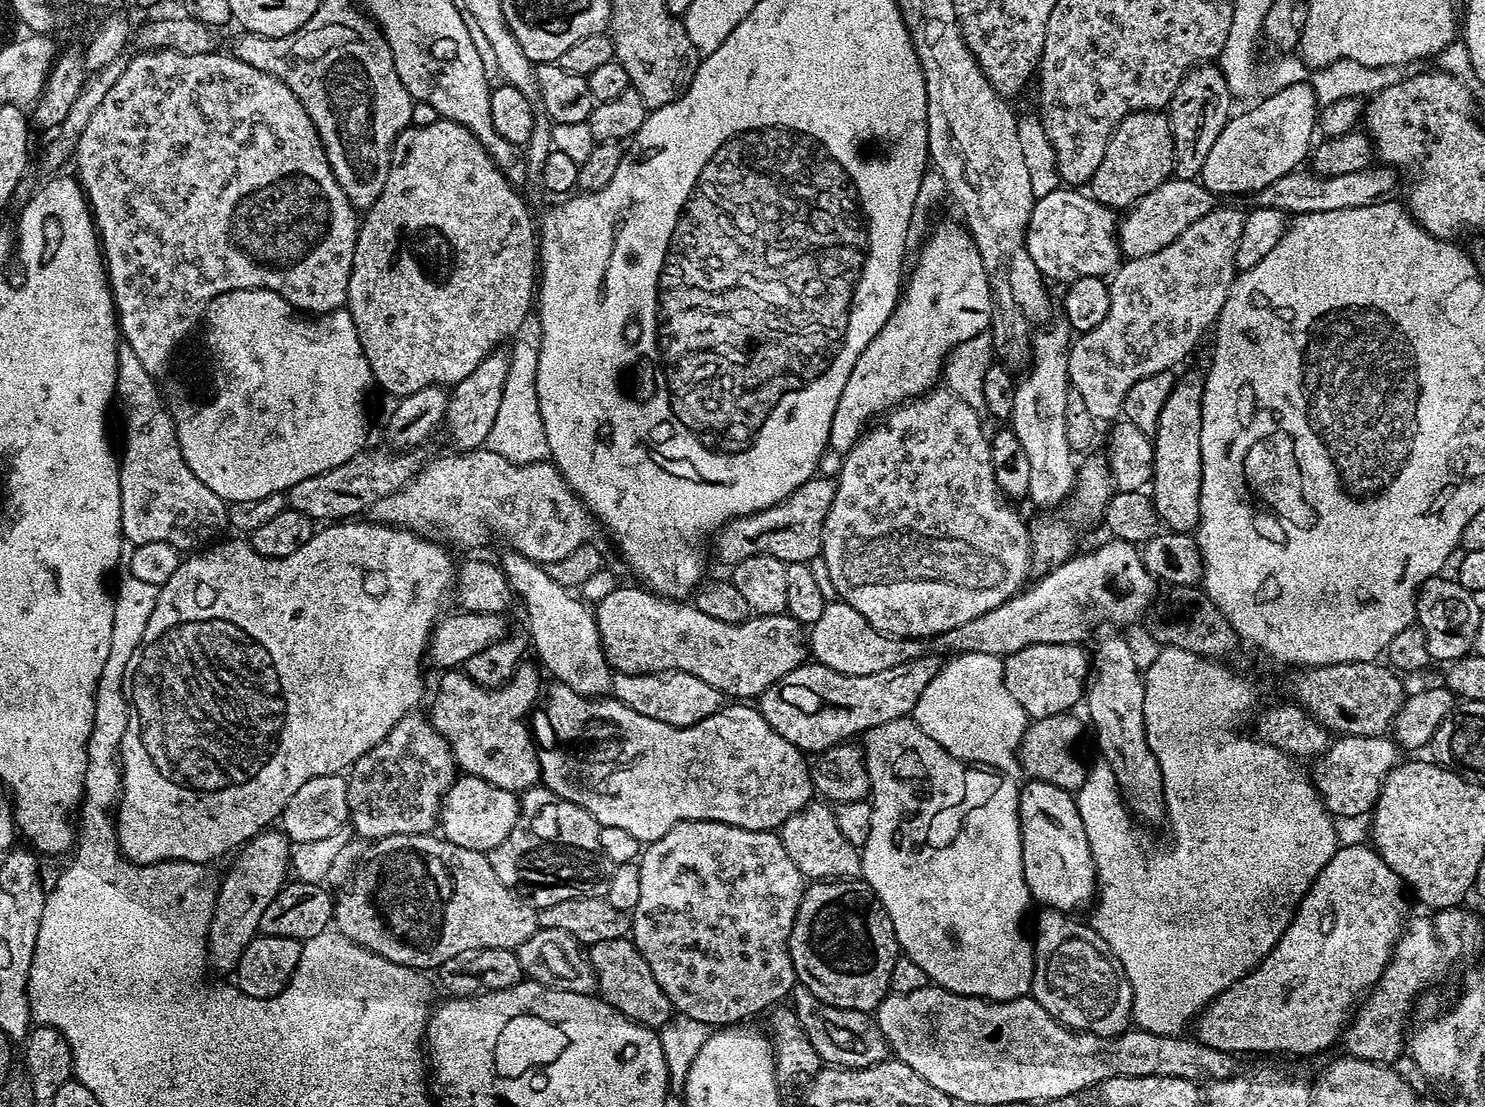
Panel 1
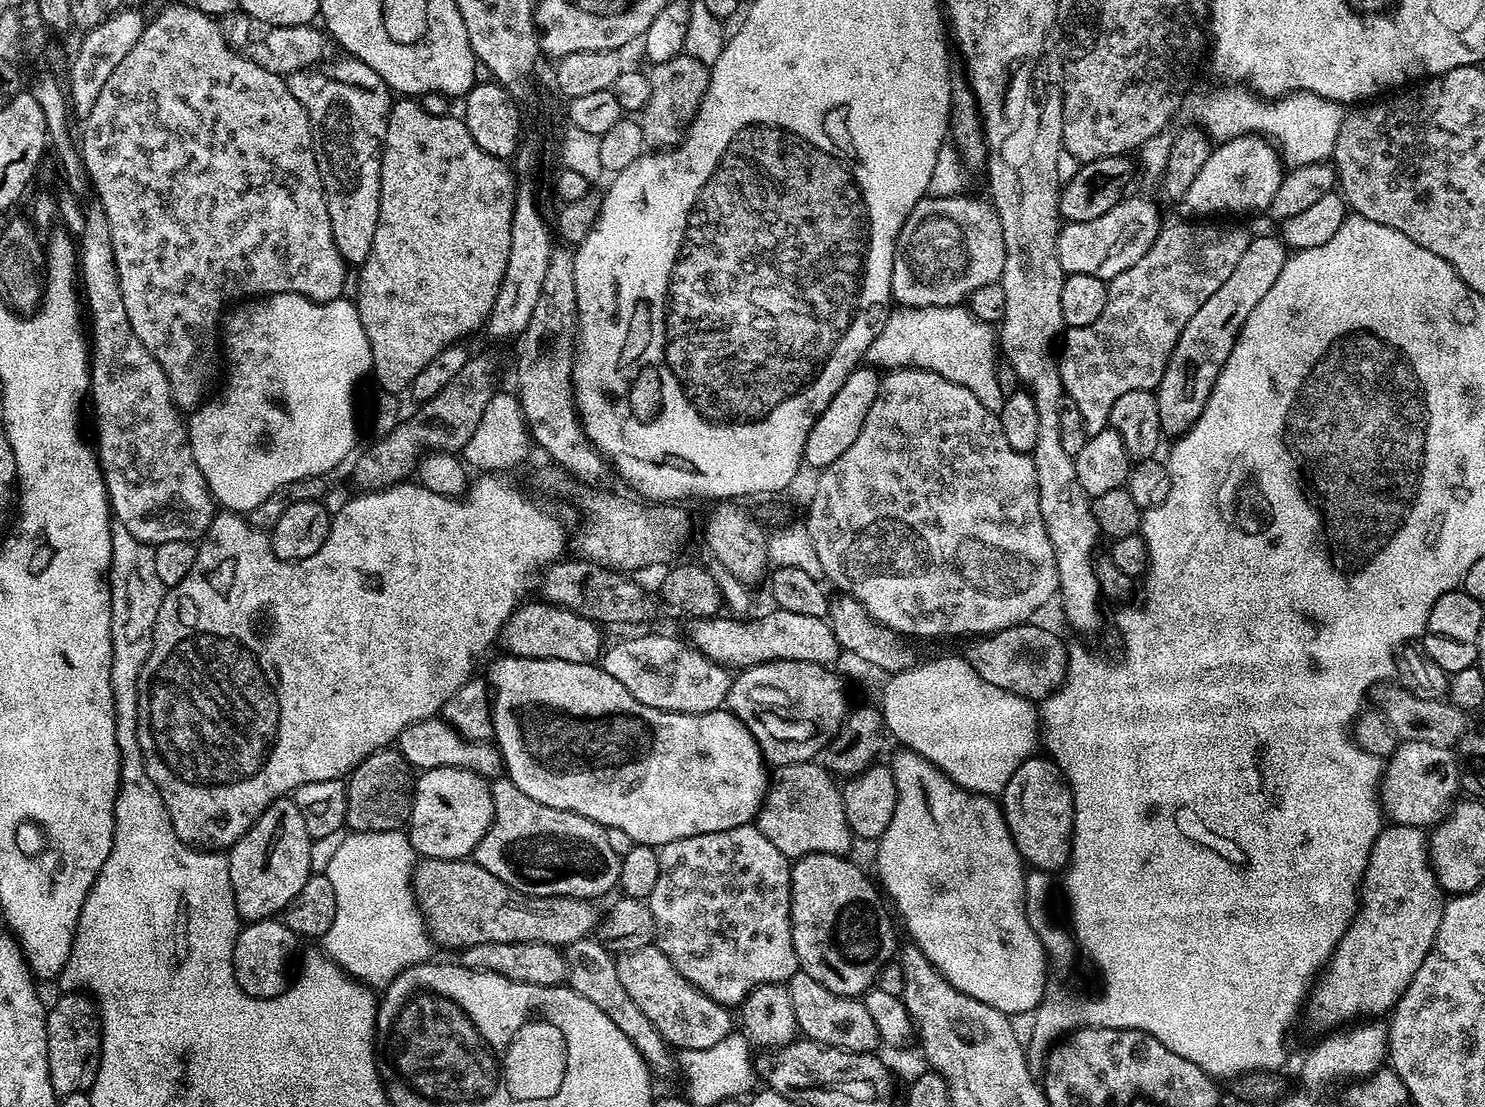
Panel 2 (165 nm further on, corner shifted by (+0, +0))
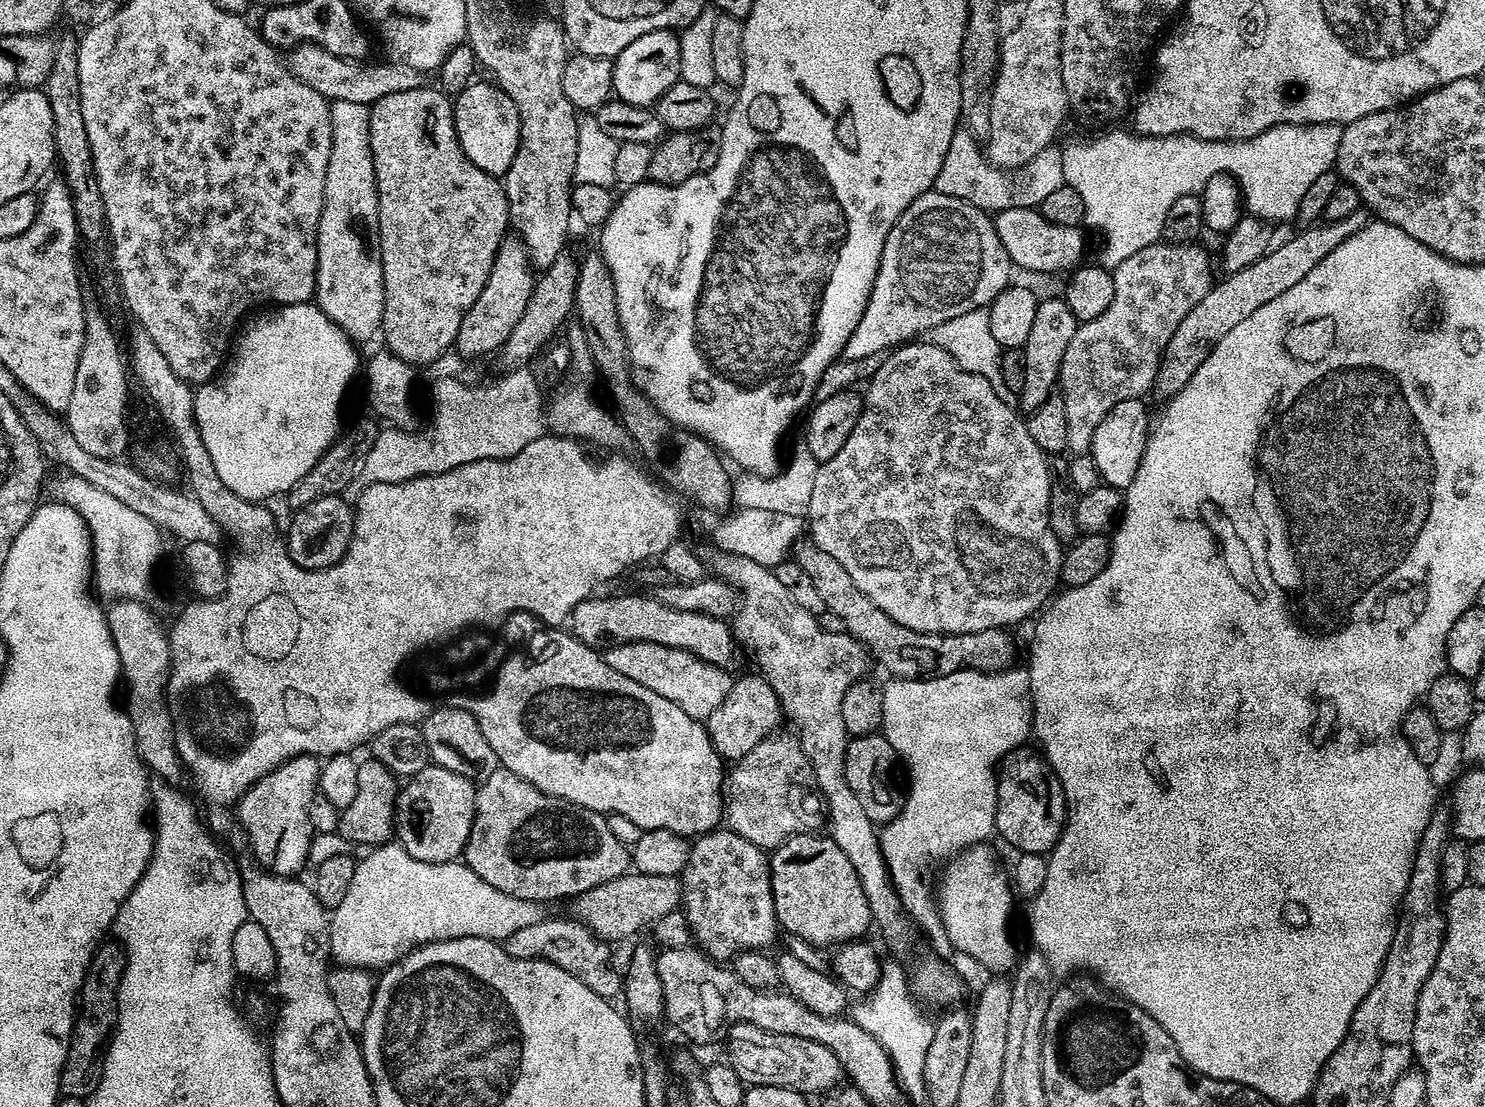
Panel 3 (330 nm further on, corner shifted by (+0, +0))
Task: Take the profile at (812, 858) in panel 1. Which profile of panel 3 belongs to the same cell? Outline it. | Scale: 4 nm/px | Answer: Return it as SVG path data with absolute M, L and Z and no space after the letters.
M792 734L780 735L767 736L750 754L735 761L722 789L727 827L765 850L775 850L795 836L815 833L826 824L820 787L799 740Z

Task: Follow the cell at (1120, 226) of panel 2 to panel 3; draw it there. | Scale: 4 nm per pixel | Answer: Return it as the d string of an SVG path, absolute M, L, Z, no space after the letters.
M1036 208L1003 209L992 216L992 222L999 241L1017 269L1025 268L1028 272L1060 272L1063 268L1075 269L1085 259L1081 229L1074 225L1056 225Z

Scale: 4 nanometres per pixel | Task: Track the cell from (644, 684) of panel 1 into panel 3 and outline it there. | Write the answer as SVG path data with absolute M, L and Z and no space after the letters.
M650 642L618 644L607 649L603 658L610 666L614 666L614 670L618 670L618 674L626 674L626 678L646 686L646 690L662 694L662 698L674 702L674 706L682 706L682 710L686 710L690 718L701 722L707 721L708 716L722 706L726 694L730 694L730 686L734 679L731 671L702 662L694 654Z

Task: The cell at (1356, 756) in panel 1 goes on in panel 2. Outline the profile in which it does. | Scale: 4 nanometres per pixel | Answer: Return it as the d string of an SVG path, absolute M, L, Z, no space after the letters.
M1418 741L1397 743L1382 768L1380 803L1385 817L1392 824L1431 829L1439 824L1457 803L1461 795L1460 772L1462 773L1461 765L1451 747L1443 748Z

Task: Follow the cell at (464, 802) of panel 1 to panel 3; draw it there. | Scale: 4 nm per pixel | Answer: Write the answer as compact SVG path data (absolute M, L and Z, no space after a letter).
M429 763L418 774L414 774L399 789L399 795L395 803L395 827L394 836L401 846L414 858L422 862L434 862L446 864L455 861L461 855L470 838L470 830L476 813L477 785L467 780L462 774L454 774L454 770L446 770L442 766Z

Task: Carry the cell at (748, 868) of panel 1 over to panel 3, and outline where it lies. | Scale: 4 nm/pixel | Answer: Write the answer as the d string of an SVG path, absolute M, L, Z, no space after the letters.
M713 830L697 836L691 841L688 849L688 861L682 873L682 911L684 917L688 920L688 925L692 931L692 939L695 947L705 952L711 960L717 962L732 962L742 952L755 952L757 950L767 949L767 944L772 944L776 940L778 925L776 922L776 911L774 910L774 894L772 893L772 865L770 856L765 849L754 846L754 842L746 842L737 832L731 830Z

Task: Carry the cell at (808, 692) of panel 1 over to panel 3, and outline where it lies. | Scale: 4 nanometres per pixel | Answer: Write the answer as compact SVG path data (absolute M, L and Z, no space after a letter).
M759 674L733 679L730 686L730 694L722 702L714 714L710 714L706 721L708 737L714 746L714 750L725 762L735 762L742 759L758 742L762 742L767 736L777 731L781 720L782 709L780 700L774 694L774 690L768 681Z

